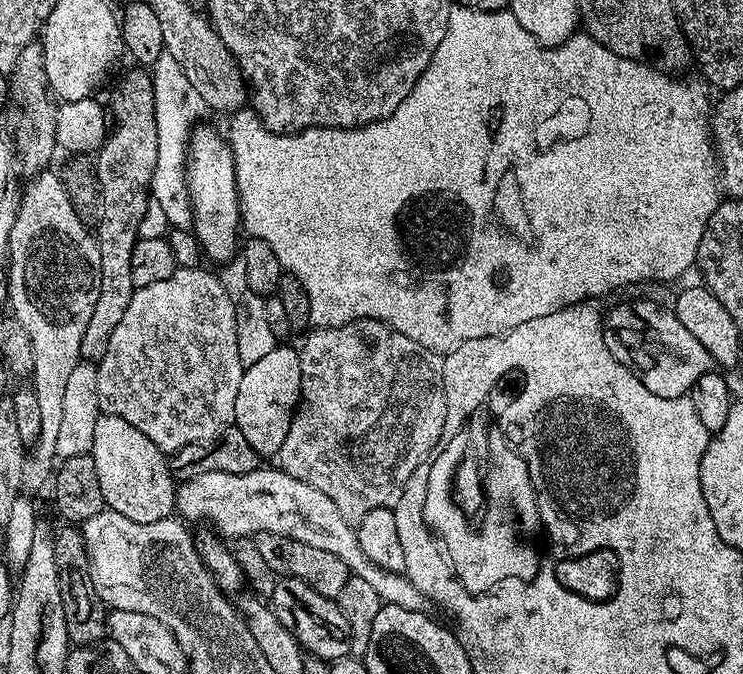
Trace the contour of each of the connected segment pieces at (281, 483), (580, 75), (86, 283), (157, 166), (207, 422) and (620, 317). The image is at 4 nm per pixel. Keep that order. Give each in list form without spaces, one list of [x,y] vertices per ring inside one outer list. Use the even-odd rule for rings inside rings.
[[[261,466],[246,474],[211,472],[179,481],[175,511],[188,522],[205,520],[208,523],[205,525],[211,526],[225,538],[255,538],[261,532],[269,532],[318,546],[318,550],[327,550],[342,558],[351,575],[370,582],[381,602],[403,606],[406,610],[429,611],[430,601],[407,576],[382,570],[374,566],[366,554],[362,554],[355,527],[346,518],[342,518],[338,506],[334,506],[334,502],[330,502],[322,490],[286,474],[279,466]]]
[[[454,6],[450,10],[450,18],[446,26],[446,34],[442,42],[438,42],[438,50],[434,50],[434,58],[430,58],[430,66],[418,78],[414,90],[385,120],[375,120],[373,124],[364,124],[361,128],[304,128],[295,134],[271,132],[258,122],[258,117],[251,110],[240,110],[235,113],[234,119],[240,123],[240,130],[230,138],[232,151],[235,153],[237,194],[240,199],[240,222],[248,226],[249,233],[262,242],[267,242],[270,250],[280,256],[280,263],[285,265],[289,273],[295,274],[298,282],[306,286],[306,294],[312,303],[312,323],[315,328],[337,328],[355,320],[381,320],[389,328],[398,330],[398,334],[406,334],[406,338],[414,338],[414,342],[422,342],[426,350],[434,350],[441,354],[453,352],[462,342],[470,342],[474,338],[487,336],[502,336],[505,332],[514,330],[514,326],[522,326],[522,322],[531,322],[534,318],[542,318],[546,314],[554,314],[571,304],[583,304],[595,301],[595,296],[604,296],[615,288],[628,288],[631,284],[640,284],[643,280],[676,280],[688,267],[696,264],[698,246],[702,242],[702,234],[710,214],[714,214],[717,204],[722,199],[722,185],[718,179],[718,161],[716,150],[712,143],[712,129],[710,117],[714,111],[713,101],[708,101],[709,89],[699,79],[676,81],[669,73],[662,72],[650,64],[643,64],[630,58],[622,58],[614,54],[606,46],[602,46],[587,34],[571,36],[559,48],[547,49],[539,44],[533,36],[522,26],[518,26],[518,18],[510,10],[499,12],[483,12],[473,8]]]
[[[45,170],[27,183],[28,189],[25,187],[20,197],[20,209],[14,218],[14,230],[10,230],[8,243],[10,263],[6,273],[10,312],[22,322],[26,334],[30,334],[30,340],[36,340],[36,344],[68,344],[68,348],[80,348],[82,334],[86,334],[86,322],[90,322],[90,314],[94,314],[94,306],[98,303],[98,286],[102,286],[102,258],[98,254],[96,237],[89,225],[78,218],[55,171]]]
[[[163,52],[162,54],[158,54],[158,62],[154,62],[150,66],[150,71],[152,74],[152,85],[154,86],[154,102],[156,105],[154,106],[154,122],[158,126],[158,158],[154,161],[154,174],[152,175],[152,190],[150,193],[151,199],[156,200],[160,206],[162,206],[163,213],[166,214],[166,218],[168,219],[169,225],[172,228],[186,228],[191,229],[193,227],[192,221],[192,204],[191,198],[188,194],[188,180],[185,176],[185,171],[188,167],[188,149],[189,149],[189,140],[192,137],[193,129],[197,127],[205,118],[204,115],[209,115],[210,109],[208,103],[202,98],[202,94],[198,94],[198,90],[194,90],[194,86],[190,82],[190,78],[186,78],[186,73],[182,70],[182,66],[178,66],[178,61],[175,60],[174,54],[170,54],[169,52]]]
[[[204,266],[194,268],[177,267],[170,278],[162,278],[162,282],[154,282],[151,286],[142,286],[133,292],[130,306],[126,306],[126,314],[122,314],[122,322],[118,322],[114,334],[110,337],[110,350],[98,362],[98,406],[101,413],[116,415],[130,422],[131,426],[146,434],[150,441],[165,454],[182,450],[182,446],[190,446],[194,442],[215,440],[226,428],[233,427],[236,415],[234,402],[238,398],[238,386],[242,382],[245,366],[242,358],[238,358],[238,326],[234,318],[234,302],[230,302],[230,294],[226,294],[224,284],[215,271],[207,272]]]
[[[632,300],[629,304],[614,305],[604,316],[604,337],[606,350],[610,350],[616,360],[623,360],[624,365],[640,379],[640,384],[651,392],[659,393],[660,388],[691,390],[702,374],[714,368],[710,354],[706,354],[704,347],[694,339],[694,334],[690,334],[690,330],[678,322],[675,311],[671,307],[663,308],[652,300]]]

